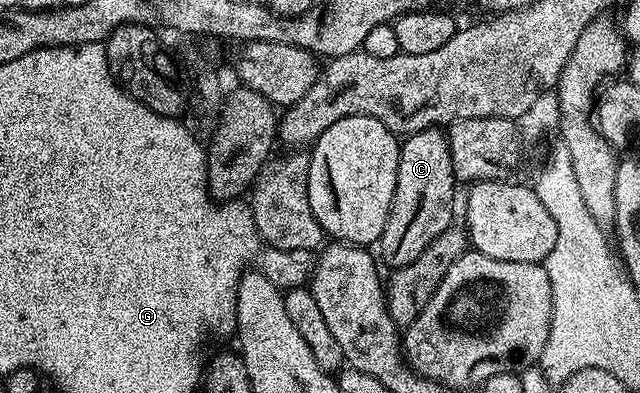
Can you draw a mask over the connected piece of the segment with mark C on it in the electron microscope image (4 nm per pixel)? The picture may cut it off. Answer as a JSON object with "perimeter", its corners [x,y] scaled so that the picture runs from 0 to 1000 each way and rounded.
{"perimeter":[[[689,326],[656,331],[638,344],[625,364],[623,427],[617,499],[598,601],[592,618],[592,656],[608,682],[642,672],[694,585],[709,573],[708,555],[708,420],[697,333]]]}

